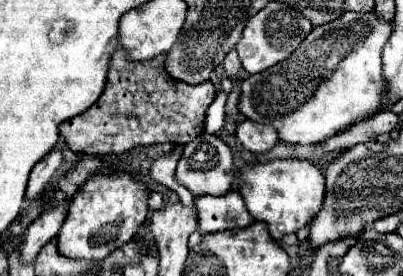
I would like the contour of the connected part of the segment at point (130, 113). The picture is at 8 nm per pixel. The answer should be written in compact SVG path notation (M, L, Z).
M123 47L115 49L103 95L85 113L63 121L59 127L69 149L75 153L111 155L125 153L135 145L185 145L197 139L205 127L207 107L215 99L215 87L211 81L199 85L173 81L163 67L165 57L167 53L147 61L131 61Z

